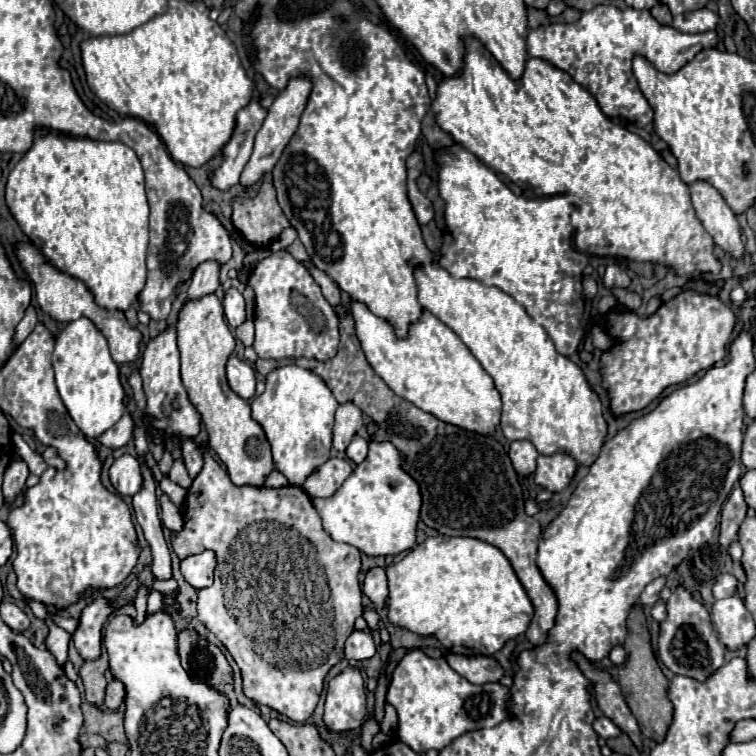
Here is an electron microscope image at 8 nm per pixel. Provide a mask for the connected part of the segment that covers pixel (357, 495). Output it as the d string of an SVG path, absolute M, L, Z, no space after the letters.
M370 442L368 458L356 466L356 470L344 480L336 494L332 498L316 498L312 500L312 504L322 516L324 530L332 540L356 546L366 556L398 556L400 552L406 552L416 544L416 524L422 504L420 490L418 484L404 470L400 470L400 454L388 442Z

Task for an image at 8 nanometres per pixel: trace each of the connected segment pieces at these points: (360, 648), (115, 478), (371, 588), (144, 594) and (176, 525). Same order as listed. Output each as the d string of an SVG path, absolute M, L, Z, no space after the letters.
M354 630L344 646L344 656L348 660L366 660L376 654L376 646L372 634L366 630Z
M122 454L114 460L114 464L108 470L108 476L114 484L114 488L124 496L134 496L142 484L140 476L140 464L132 454Z
M372 568L372 570L366 574L362 592L370 598L370 602L372 602L372 606L374 606L376 610L384 608L386 598L388 598L388 584L386 584L386 574L384 574L382 568Z
M140 584L140 588L136 590L136 598L134 598L134 606L136 606L136 612L138 612L138 616L136 616L136 620L134 620L134 624L140 624L142 620L144 620L144 612L146 612L146 600L148 600L148 588L144 586L144 584Z
M162 494L162 498L160 498L160 508L162 508L162 524L164 524L170 532L180 532L184 520L182 520L180 512L176 510L176 506L174 506L174 504L168 500L168 496L164 496L164 494Z

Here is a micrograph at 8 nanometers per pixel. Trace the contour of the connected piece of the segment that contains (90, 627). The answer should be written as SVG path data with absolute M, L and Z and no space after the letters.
M102 596L92 598L80 614L78 628L72 634L72 642L82 656L82 660L96 660L100 656L100 630L116 606L112 600Z

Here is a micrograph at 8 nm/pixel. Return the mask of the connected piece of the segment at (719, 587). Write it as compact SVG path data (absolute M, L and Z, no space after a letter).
M720 574L714 584L714 598L728 598L736 592L736 576L734 574Z

